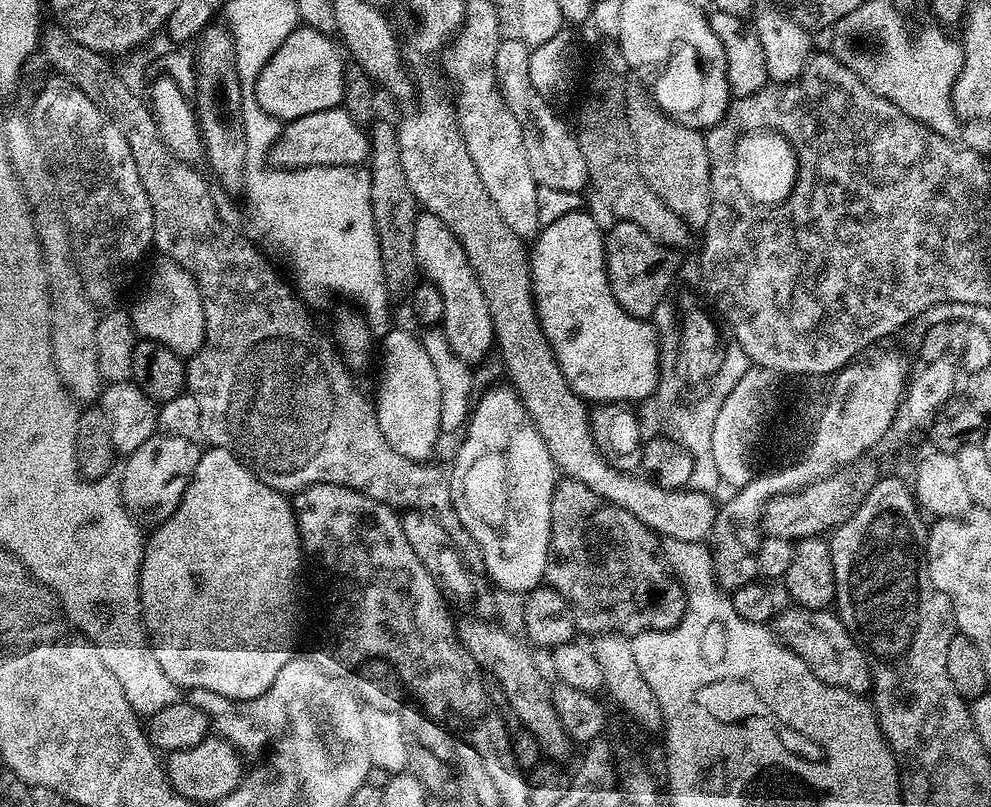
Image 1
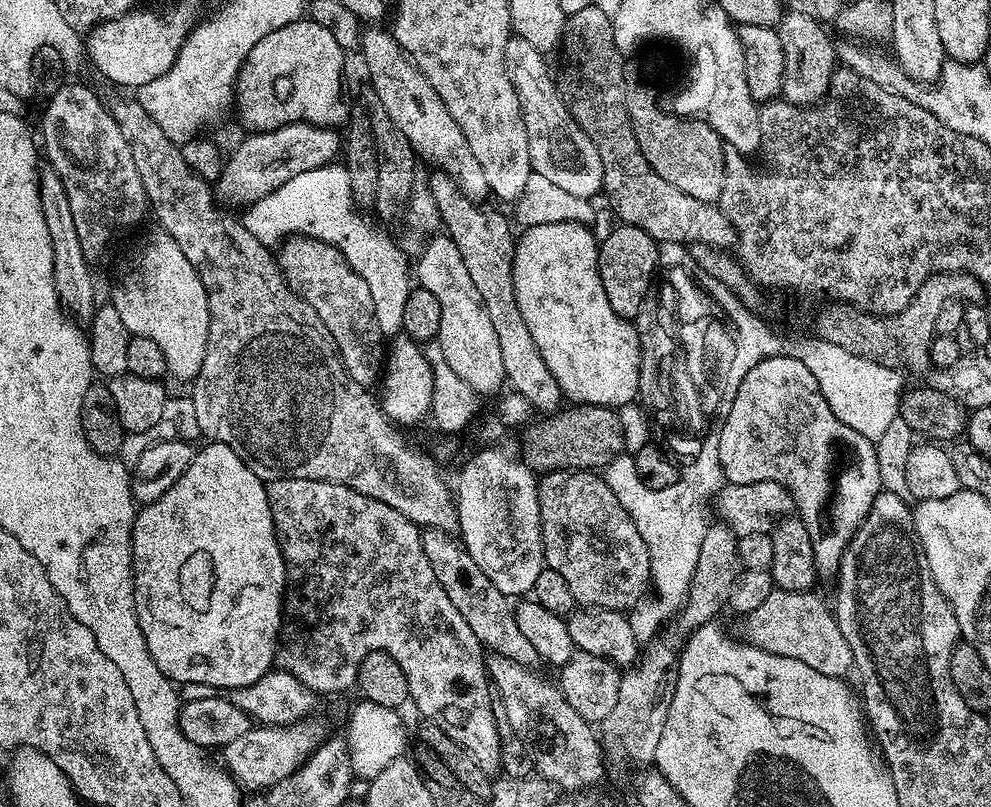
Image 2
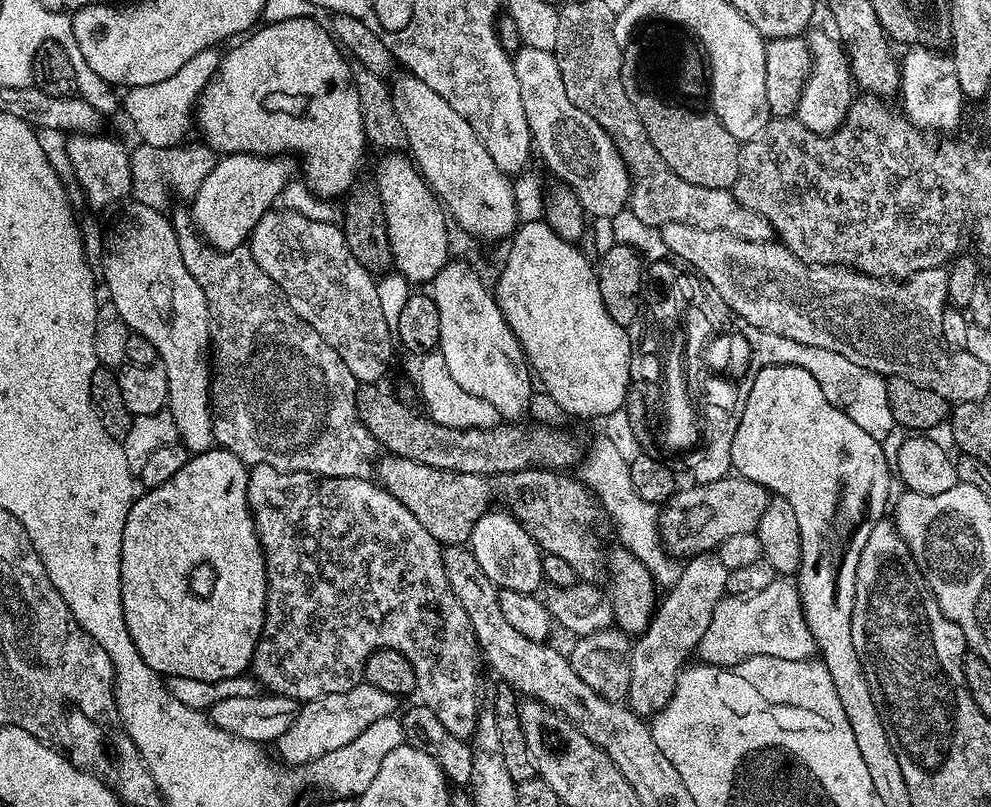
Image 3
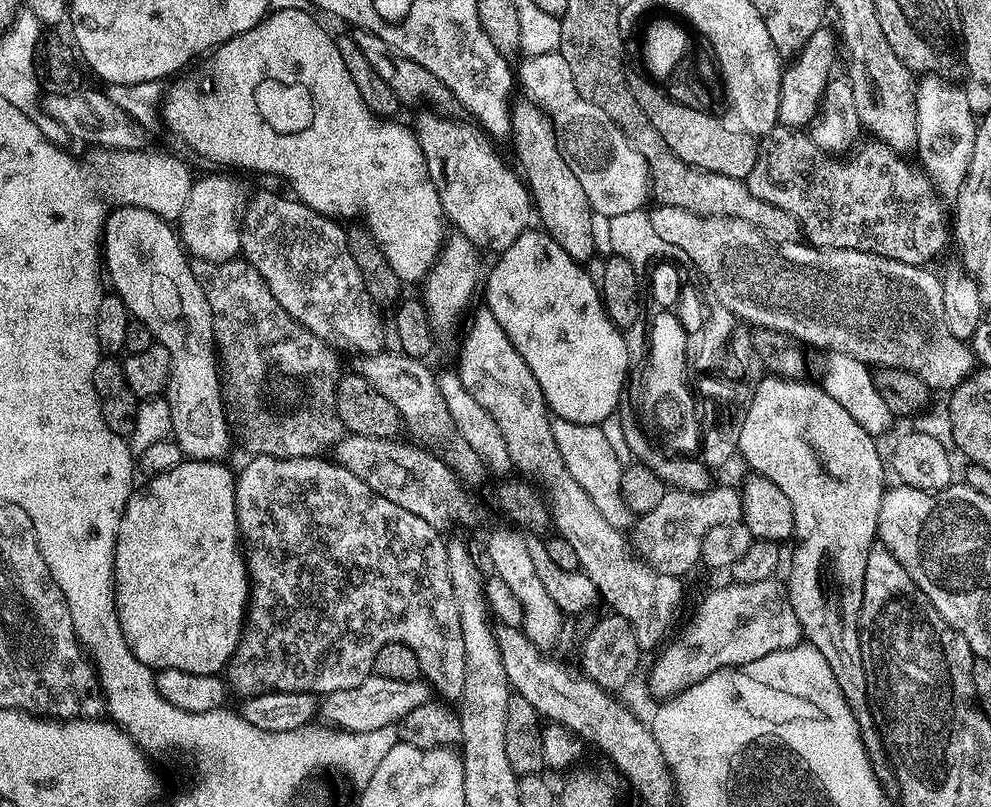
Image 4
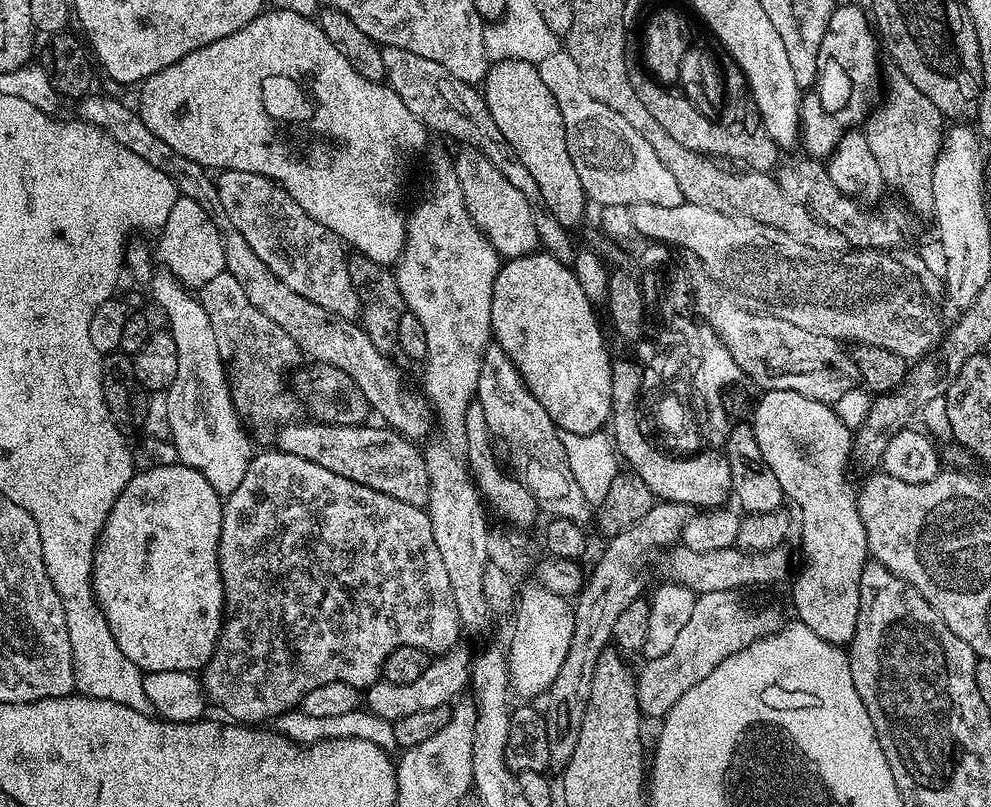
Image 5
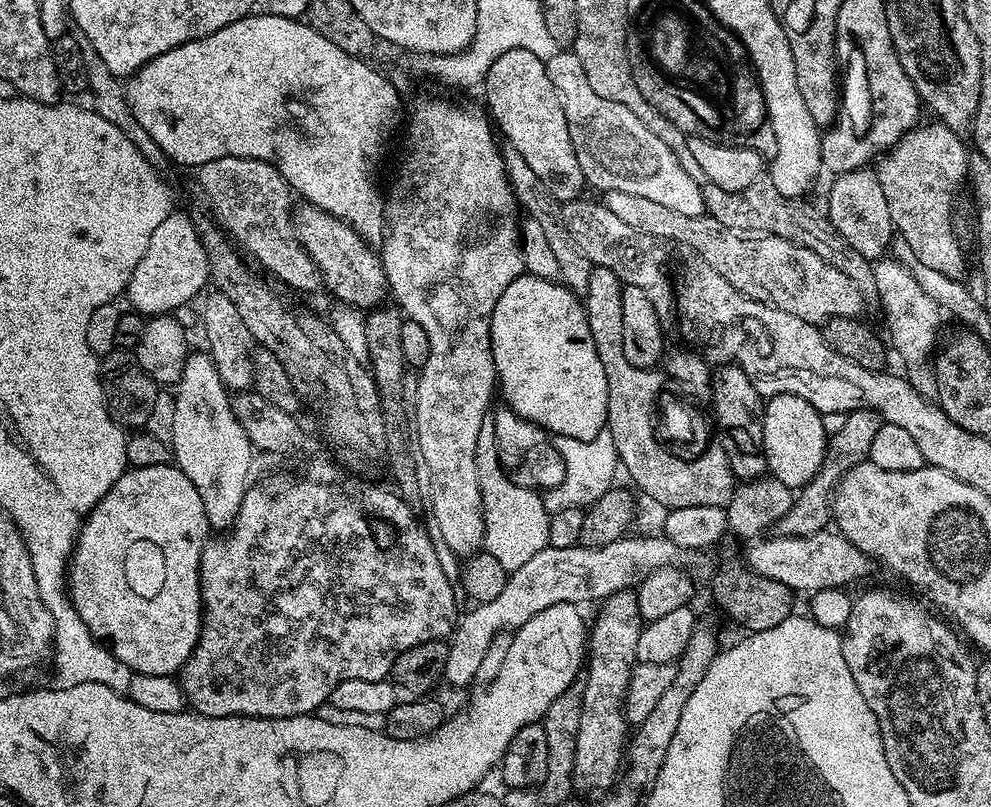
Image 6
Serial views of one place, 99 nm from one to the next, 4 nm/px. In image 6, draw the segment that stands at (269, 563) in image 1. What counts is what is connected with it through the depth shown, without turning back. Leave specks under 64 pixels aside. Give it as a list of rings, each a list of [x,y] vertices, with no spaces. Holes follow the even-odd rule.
[[[172,464],[145,468],[129,467],[122,474],[122,478],[118,478],[118,482],[114,482],[114,486],[110,486],[108,493],[94,506],[94,510],[84,519],[84,525],[76,535],[76,547],[72,549],[66,573],[68,596],[72,599],[73,610],[76,611],[75,619],[82,621],[86,630],[90,630],[92,637],[99,640],[105,648],[110,649],[114,658],[118,658],[118,662],[126,665],[132,673],[176,676],[184,667],[186,658],[190,658],[204,621],[204,602],[200,599],[200,559],[209,539],[206,506],[202,506],[202,498],[198,495],[198,490],[194,490],[194,482],[190,482],[190,478],[186,478],[186,474],[182,474],[180,468]]]

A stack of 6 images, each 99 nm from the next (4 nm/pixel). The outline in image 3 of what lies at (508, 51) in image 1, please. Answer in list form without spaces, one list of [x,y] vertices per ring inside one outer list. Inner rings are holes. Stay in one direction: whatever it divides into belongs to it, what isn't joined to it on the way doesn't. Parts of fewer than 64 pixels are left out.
[[[517,47],[512,56],[514,74],[518,78],[518,90],[522,90],[522,110],[526,110],[526,122],[532,131],[532,142],[537,157],[544,159],[544,164],[557,176],[558,181],[571,188],[584,207],[589,217],[616,216],[628,208],[628,195],[632,193],[632,178],[624,159],[618,154],[614,142],[586,110],[578,110],[574,102],[566,94],[566,86],[562,86],[562,70],[558,70],[558,58],[555,51],[534,50],[533,48]]]

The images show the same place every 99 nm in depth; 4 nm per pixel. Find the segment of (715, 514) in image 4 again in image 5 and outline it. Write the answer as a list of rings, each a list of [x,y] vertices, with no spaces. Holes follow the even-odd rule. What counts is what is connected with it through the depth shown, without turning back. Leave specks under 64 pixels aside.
[[[662,500],[653,503],[652,508],[634,522],[622,534],[611,537],[600,556],[600,561],[587,573],[583,588],[574,600],[574,634],[570,637],[570,650],[558,670],[558,678],[554,678],[552,687],[546,693],[548,705],[543,705],[544,721],[546,722],[546,738],[550,741],[550,765],[553,769],[563,770],[570,762],[570,754],[574,754],[574,745],[578,743],[578,734],[582,731],[582,718],[586,718],[586,702],[590,702],[590,685],[594,682],[594,666],[598,666],[598,658],[609,647],[614,630],[614,622],[626,611],[630,602],[641,599],[644,584],[640,575],[648,568],[648,563],[665,550],[680,544],[682,530],[686,530],[686,522],[690,522],[694,510],[682,502]]]

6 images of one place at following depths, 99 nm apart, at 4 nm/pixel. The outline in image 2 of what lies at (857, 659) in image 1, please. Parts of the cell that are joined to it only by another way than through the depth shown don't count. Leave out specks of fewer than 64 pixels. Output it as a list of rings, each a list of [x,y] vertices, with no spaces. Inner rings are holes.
[[[776,588],[758,610],[750,610],[743,617],[743,639],[770,654],[806,662],[806,666],[814,666],[818,674],[847,677],[847,672],[851,673],[854,668],[850,646],[846,638],[842,638],[833,609],[829,605],[827,608],[823,598],[816,595],[815,591],[791,592]]]

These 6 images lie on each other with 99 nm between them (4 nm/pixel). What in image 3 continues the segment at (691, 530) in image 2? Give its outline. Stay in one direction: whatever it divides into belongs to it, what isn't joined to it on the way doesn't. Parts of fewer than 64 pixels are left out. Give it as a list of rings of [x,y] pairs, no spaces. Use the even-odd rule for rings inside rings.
[[[597,435],[592,445],[587,445],[578,465],[579,479],[595,494],[605,517],[612,519],[616,532],[620,535],[619,543],[634,554],[650,570],[657,585],[671,586],[680,577],[681,565],[664,549],[660,542],[658,527],[658,508],[650,502],[642,502],[638,494],[634,494],[634,485],[630,482],[630,470],[627,460],[623,459],[609,438]]]

